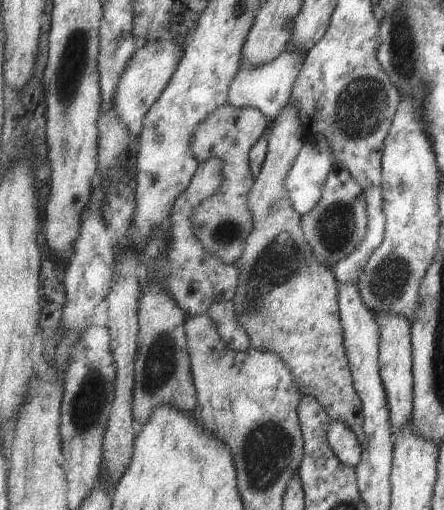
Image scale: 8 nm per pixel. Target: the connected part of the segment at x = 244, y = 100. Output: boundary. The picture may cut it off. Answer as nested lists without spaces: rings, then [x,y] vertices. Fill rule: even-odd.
[[[286,48],[274,62],[254,66],[241,62],[238,75],[234,76],[233,84],[230,84],[228,103],[237,108],[253,107],[264,113],[268,122],[274,122],[282,108],[290,102],[290,95],[297,87],[301,79],[303,65],[306,64],[308,52],[298,48],[298,52],[292,52]]]

